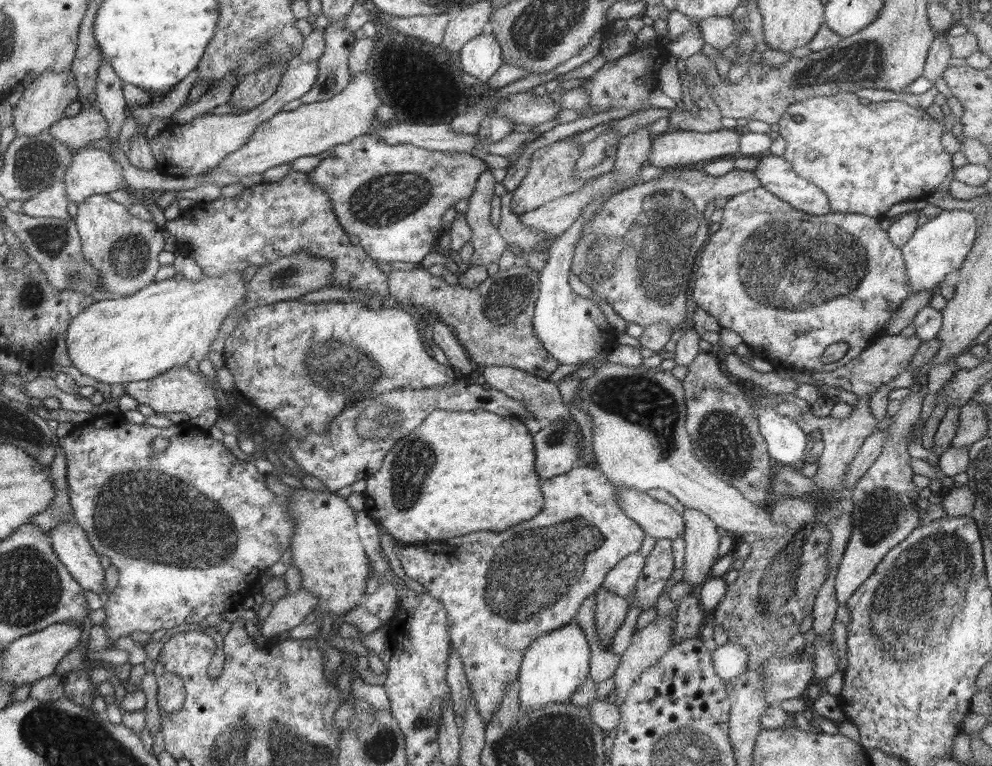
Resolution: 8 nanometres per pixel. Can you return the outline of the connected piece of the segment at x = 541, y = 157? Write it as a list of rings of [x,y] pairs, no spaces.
[[[568,138],[538,148],[528,160],[526,176],[520,185],[512,191],[512,210],[521,215],[525,212],[540,208],[543,204],[562,198],[567,194],[574,194],[587,183],[586,179],[575,179],[573,177],[576,161],[583,151],[584,144],[576,143]]]

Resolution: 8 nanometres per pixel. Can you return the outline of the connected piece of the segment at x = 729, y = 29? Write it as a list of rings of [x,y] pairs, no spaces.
[[[712,16],[697,24],[706,44],[722,53],[735,40],[736,22],[731,17]]]

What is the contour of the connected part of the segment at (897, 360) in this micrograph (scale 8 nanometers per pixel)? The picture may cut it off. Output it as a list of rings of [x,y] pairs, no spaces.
[[[882,334],[882,338],[875,340],[854,360],[847,362],[844,366],[832,372],[810,371],[809,374],[818,384],[826,384],[830,388],[846,390],[846,392],[852,392],[852,394],[862,398],[876,392],[881,386],[892,382],[894,378],[898,378],[899,374],[907,370],[912,356],[914,356],[920,344],[922,344],[922,340],[915,334],[910,337]]]

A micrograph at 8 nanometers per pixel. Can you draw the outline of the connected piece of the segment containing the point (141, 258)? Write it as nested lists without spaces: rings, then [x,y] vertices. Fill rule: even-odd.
[[[107,194],[86,198],[78,205],[77,215],[73,222],[81,235],[81,251],[84,258],[96,270],[99,270],[99,286],[112,293],[114,299],[132,296],[154,282],[155,274],[160,266],[160,262],[156,258],[158,258],[158,252],[164,250],[164,238],[160,236],[162,228],[153,222],[144,222],[140,218],[134,217],[127,207],[114,201]]]

